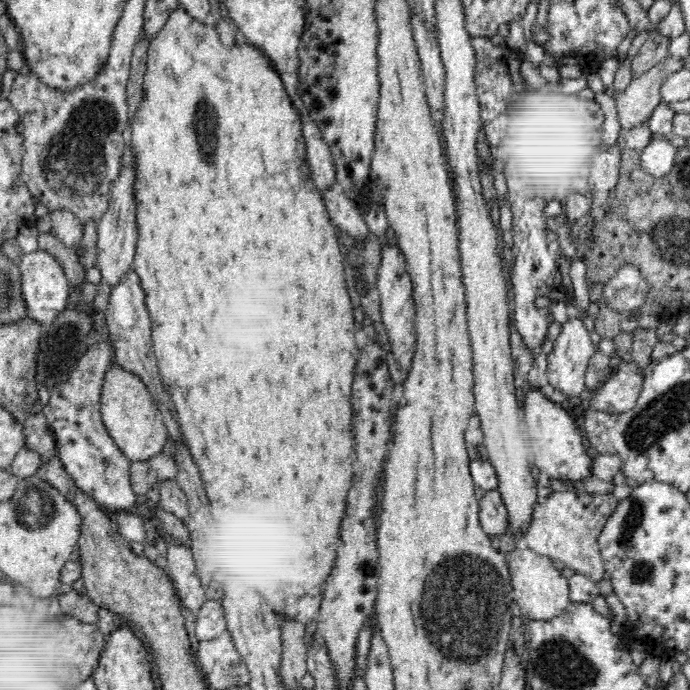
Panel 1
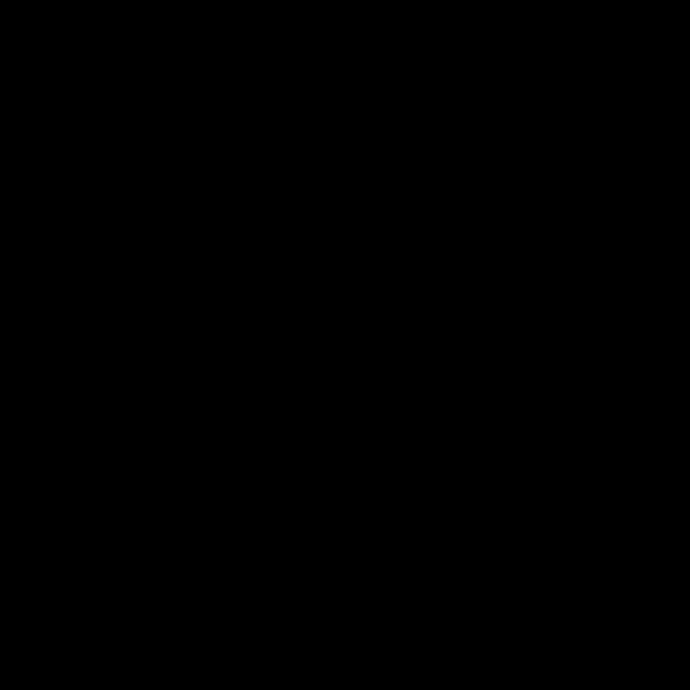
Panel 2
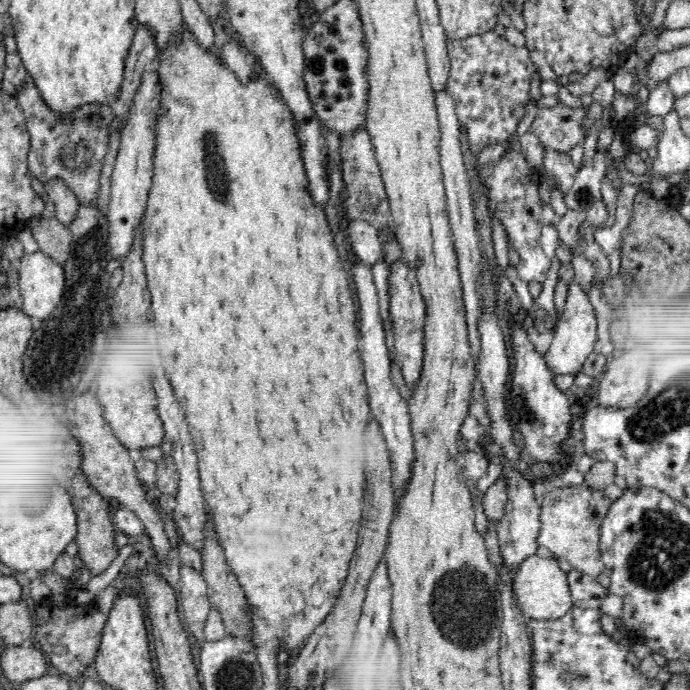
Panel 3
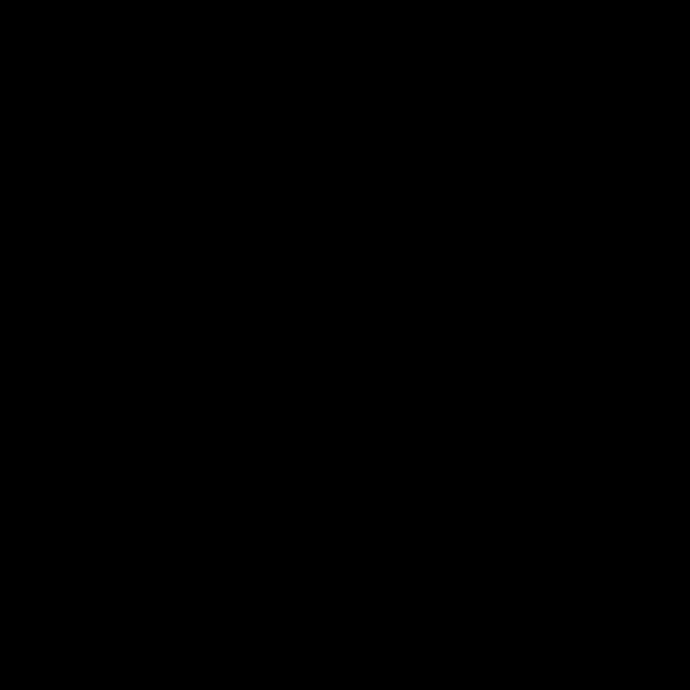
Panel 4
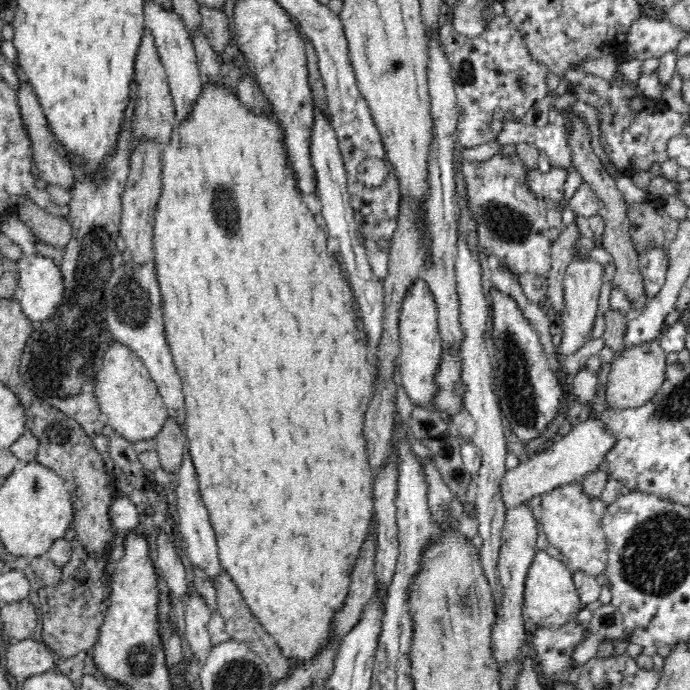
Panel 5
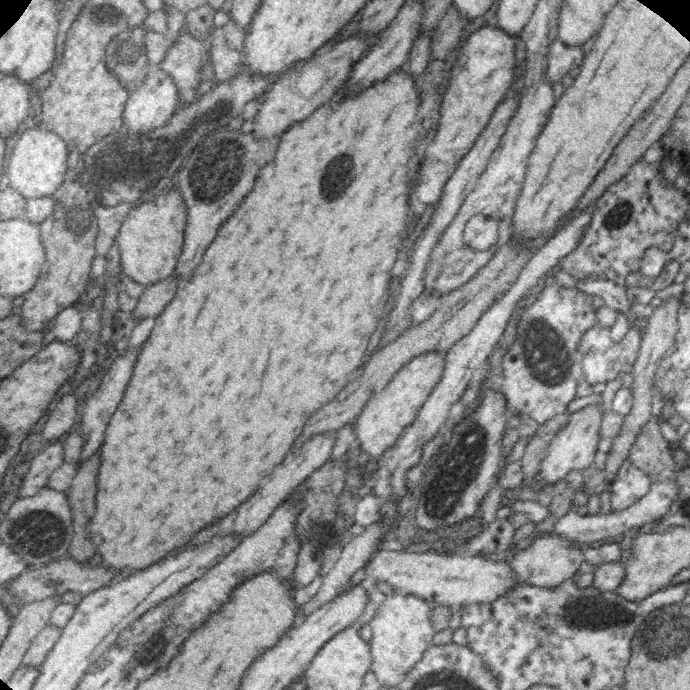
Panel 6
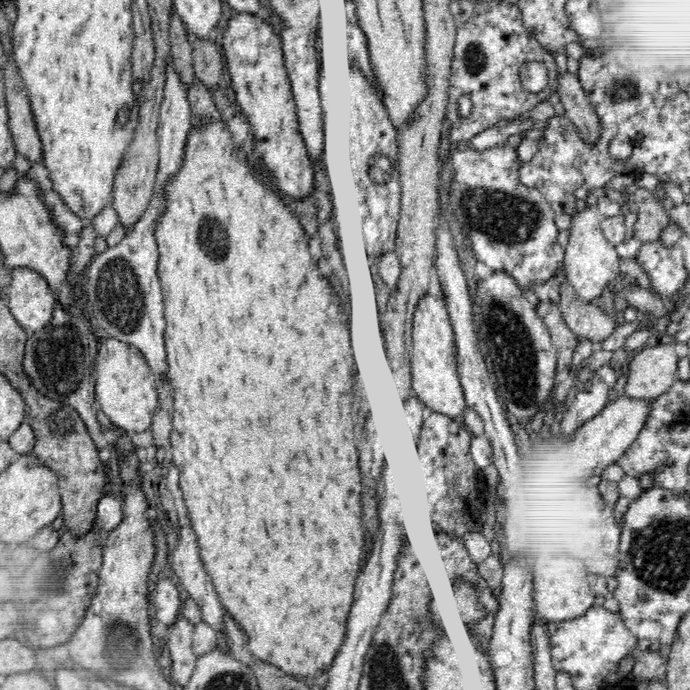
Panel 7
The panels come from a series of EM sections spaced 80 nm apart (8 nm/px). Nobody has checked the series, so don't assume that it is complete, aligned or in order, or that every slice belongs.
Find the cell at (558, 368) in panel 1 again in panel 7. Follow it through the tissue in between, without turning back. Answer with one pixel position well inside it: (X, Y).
(590, 263)

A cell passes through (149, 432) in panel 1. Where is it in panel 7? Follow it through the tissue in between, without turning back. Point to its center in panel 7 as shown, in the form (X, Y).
(127, 392)

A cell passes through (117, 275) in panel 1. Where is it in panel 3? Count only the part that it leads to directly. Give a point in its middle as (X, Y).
(132, 176)

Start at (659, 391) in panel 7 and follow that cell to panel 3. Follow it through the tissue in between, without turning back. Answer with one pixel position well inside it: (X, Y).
(628, 377)

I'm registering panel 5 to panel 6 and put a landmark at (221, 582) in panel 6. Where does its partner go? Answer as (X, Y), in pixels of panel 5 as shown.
(407, 605)

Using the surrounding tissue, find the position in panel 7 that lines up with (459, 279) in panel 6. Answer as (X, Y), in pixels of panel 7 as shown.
(392, 219)

